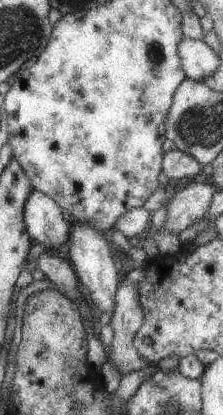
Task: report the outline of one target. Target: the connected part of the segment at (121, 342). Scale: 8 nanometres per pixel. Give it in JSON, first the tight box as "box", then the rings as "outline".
{"box":[107,277,152,377],"outline":[[[121,277],[121,287],[115,295],[115,306],[113,310],[110,325],[114,330],[114,337],[112,340],[111,349],[108,352],[107,362],[124,377],[133,371],[140,371],[151,367],[152,364],[147,359],[144,359],[135,348],[134,334],[141,328],[144,321],[144,314],[139,300],[137,287],[135,283],[129,283],[125,277]]]}

